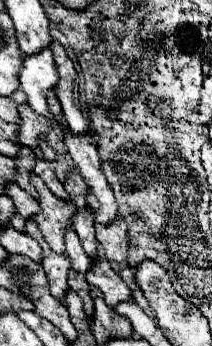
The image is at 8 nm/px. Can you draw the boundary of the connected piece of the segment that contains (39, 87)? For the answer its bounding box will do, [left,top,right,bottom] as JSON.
[20,49,58,117]

